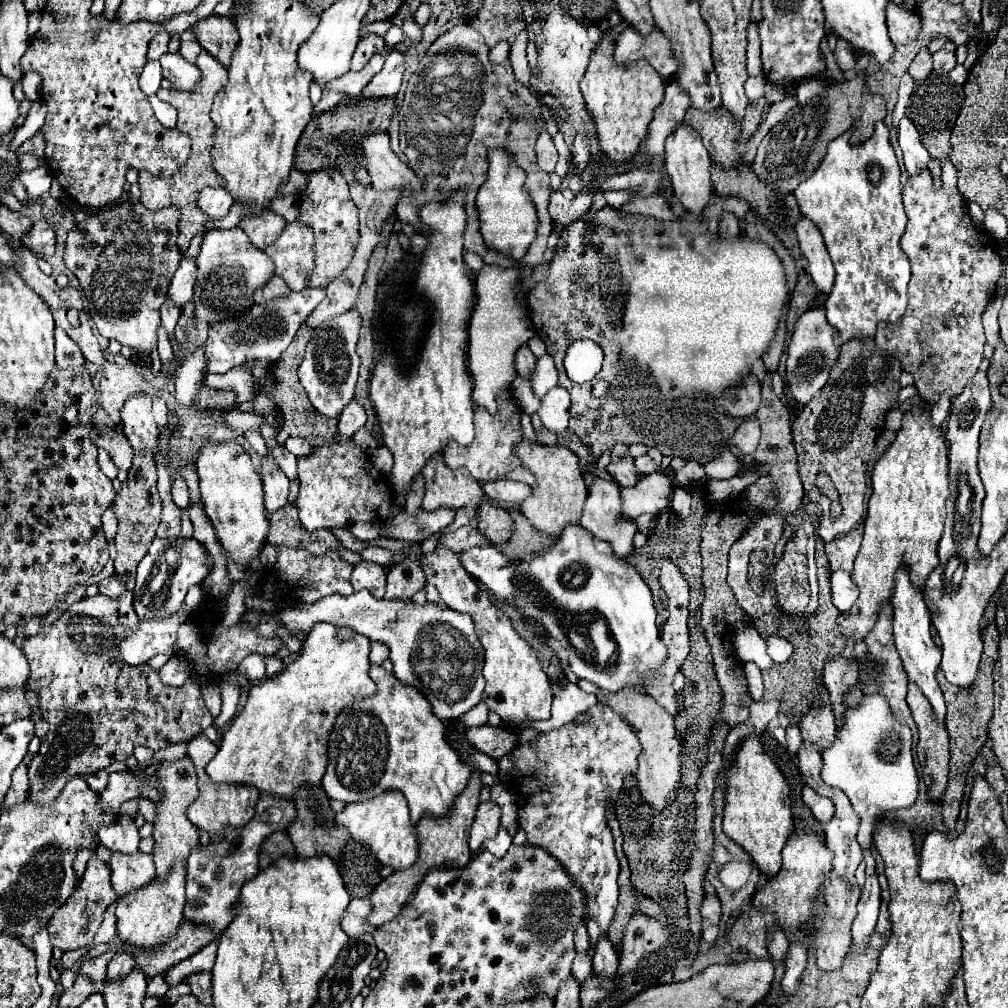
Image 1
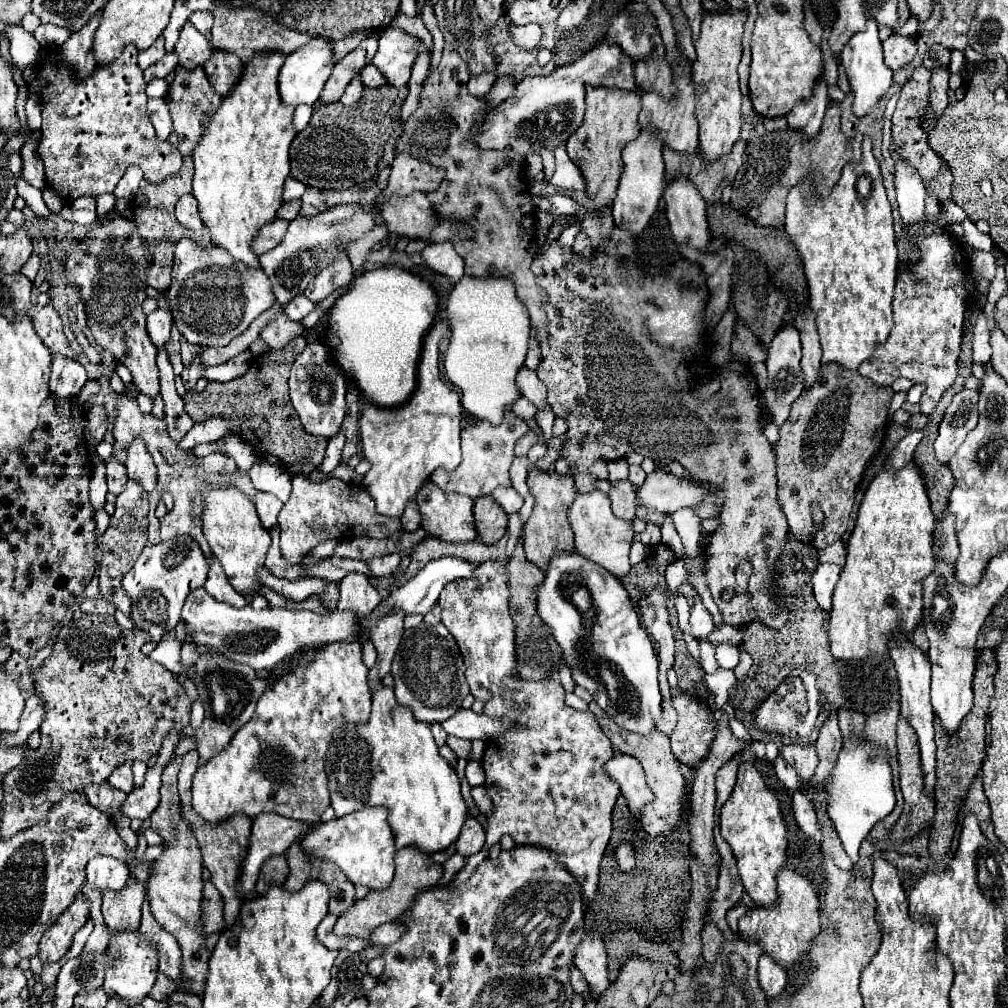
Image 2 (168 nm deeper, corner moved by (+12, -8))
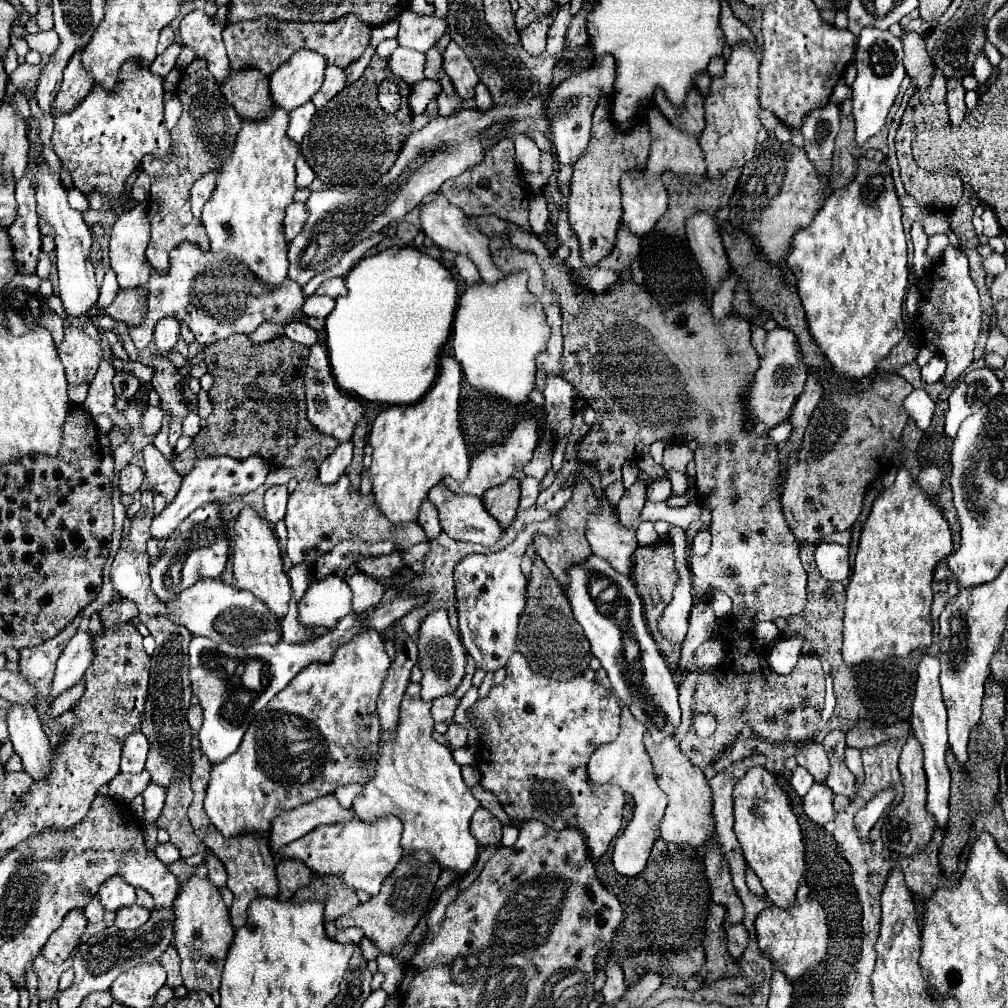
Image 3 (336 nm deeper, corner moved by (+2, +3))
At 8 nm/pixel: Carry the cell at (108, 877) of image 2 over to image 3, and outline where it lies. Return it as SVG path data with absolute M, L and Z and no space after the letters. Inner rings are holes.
M115 874L99 886L99 898L105 912L111 916L119 908L135 904L135 888L127 884L121 874Z

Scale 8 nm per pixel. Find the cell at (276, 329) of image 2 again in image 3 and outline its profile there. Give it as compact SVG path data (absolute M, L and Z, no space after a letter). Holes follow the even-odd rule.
M305 322L287 324L285 326L285 336L291 338L293 342L299 342L299 344L305 344L305 346L311 346L317 340L315 330L309 324L305 324Z

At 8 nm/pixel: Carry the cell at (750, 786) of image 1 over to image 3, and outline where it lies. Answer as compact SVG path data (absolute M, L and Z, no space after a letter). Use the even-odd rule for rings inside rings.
M763 766L749 768L735 784L735 834L743 848L745 862L759 876L765 896L779 908L789 908L795 900L797 886L805 872L805 848L797 816L791 810L787 792L777 784L775 776Z

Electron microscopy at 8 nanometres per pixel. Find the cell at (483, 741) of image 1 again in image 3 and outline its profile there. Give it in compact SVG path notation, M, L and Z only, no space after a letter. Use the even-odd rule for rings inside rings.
M451 722L449 724L449 730L445 734L447 742L451 744L451 748L463 748L467 746L467 736L469 736L469 730L457 722Z

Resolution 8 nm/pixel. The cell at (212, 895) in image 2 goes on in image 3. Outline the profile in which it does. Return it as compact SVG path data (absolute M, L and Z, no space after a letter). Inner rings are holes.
M213 854L207 856L207 868L209 868L209 880L219 886L219 888L225 888L227 886L227 872L221 864L221 860L217 860Z

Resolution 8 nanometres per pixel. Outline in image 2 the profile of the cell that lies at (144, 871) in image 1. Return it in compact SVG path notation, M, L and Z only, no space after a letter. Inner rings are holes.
M135 881L121 893L103 893L103 919L109 931L135 931L141 921L143 905L143 881Z

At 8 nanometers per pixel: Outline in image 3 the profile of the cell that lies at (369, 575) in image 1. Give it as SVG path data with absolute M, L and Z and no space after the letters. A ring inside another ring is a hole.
M355 572L351 578L347 578L347 584L353 592L353 610L357 612L377 606L385 592L383 584L377 578L367 576L365 572Z

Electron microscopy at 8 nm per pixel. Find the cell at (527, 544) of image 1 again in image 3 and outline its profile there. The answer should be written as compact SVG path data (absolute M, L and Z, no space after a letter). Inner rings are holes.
M539 556L533 558L531 566L531 576L527 584L527 606L519 620L517 652L521 652L529 660L529 666L535 672L547 674L555 680L569 680L581 676L589 668L591 660L589 642L585 640L581 626L573 620L563 588Z

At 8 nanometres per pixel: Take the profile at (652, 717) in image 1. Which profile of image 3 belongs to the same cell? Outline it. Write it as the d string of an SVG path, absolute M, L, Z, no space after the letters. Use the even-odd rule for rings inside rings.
M647 732L643 740L645 740L647 754L651 756L651 762L655 768L657 784L669 796L665 816L661 818L661 824L659 824L659 832L661 832L659 836L665 842L677 844L677 846L693 846L693 848L703 846L705 840L709 836L713 836L713 832L715 832L715 820L711 814L711 810L713 810L711 788L703 776L703 770L689 762L689 758L681 752L675 736L667 736L661 744L657 744L651 740L651 734Z

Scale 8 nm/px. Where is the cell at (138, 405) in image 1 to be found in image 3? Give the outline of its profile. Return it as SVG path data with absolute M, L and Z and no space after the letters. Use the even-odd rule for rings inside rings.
M147 444L143 448L143 458L145 458L145 476L151 490L165 494L167 502L173 502L183 478L175 472L169 460L153 444Z

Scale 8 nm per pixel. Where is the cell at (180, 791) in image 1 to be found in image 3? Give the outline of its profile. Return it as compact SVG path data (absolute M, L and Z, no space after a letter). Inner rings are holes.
M199 874L187 876L175 898L175 938L173 946L181 956L181 974L187 990L203 990L207 994L219 990L223 962L233 942L235 930L229 922L229 912L223 904L219 888Z

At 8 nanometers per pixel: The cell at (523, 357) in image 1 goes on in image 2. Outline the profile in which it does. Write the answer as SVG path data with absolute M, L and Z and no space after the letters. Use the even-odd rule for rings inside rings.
M523 367L517 375L517 385L523 397L527 397L531 403L535 403L539 409L545 409L545 397L547 397L547 387L545 383L537 377L535 371Z

